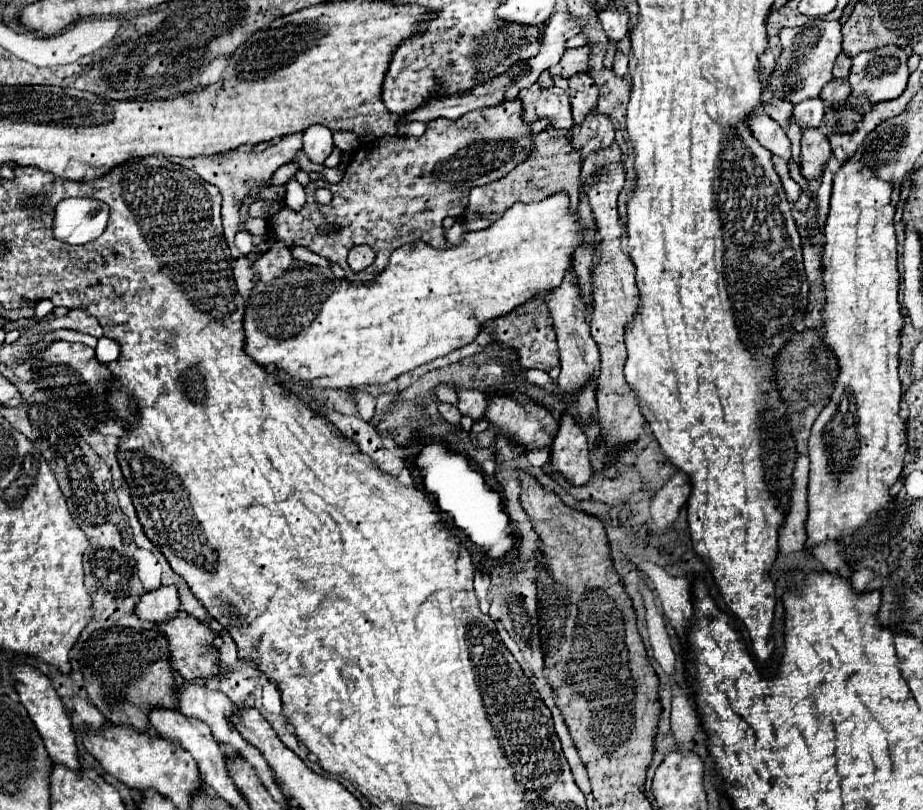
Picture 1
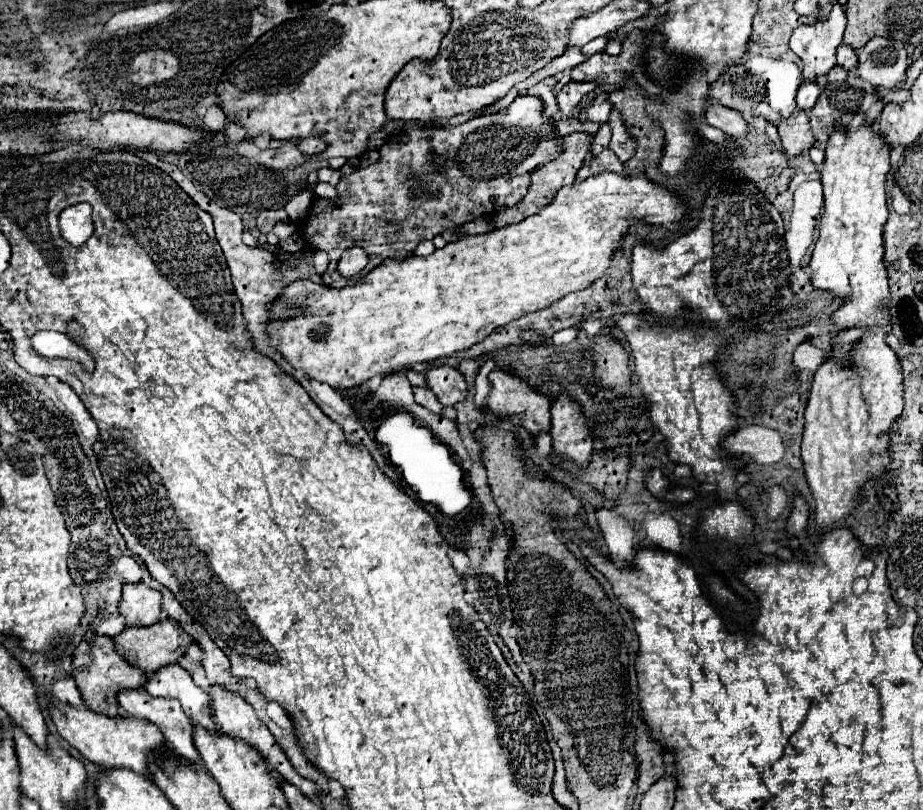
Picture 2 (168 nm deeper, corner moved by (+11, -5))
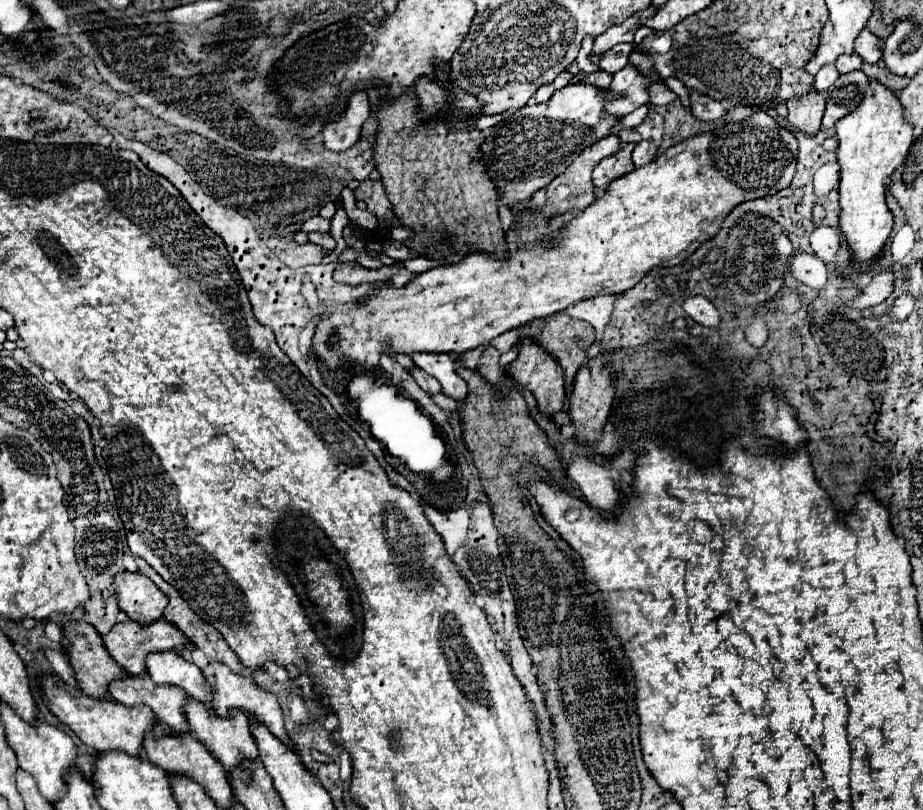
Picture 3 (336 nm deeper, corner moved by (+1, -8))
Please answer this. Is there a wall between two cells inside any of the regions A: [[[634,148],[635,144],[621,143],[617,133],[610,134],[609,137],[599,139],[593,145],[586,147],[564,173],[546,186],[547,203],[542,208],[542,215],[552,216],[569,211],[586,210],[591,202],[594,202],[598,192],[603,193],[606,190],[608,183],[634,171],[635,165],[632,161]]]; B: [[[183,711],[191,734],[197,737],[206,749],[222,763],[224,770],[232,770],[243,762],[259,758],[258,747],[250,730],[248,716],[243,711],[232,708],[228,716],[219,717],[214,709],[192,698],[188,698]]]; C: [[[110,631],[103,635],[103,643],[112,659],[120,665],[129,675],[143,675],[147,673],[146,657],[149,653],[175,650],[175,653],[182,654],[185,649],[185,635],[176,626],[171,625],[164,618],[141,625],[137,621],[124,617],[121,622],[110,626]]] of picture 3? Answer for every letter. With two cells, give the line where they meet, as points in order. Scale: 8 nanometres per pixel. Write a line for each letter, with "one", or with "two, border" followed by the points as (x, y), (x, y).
A: two, border (621, 143), (617, 152), (604, 158), (592, 170), (592, 182), (598, 191)
B: one
C: one

